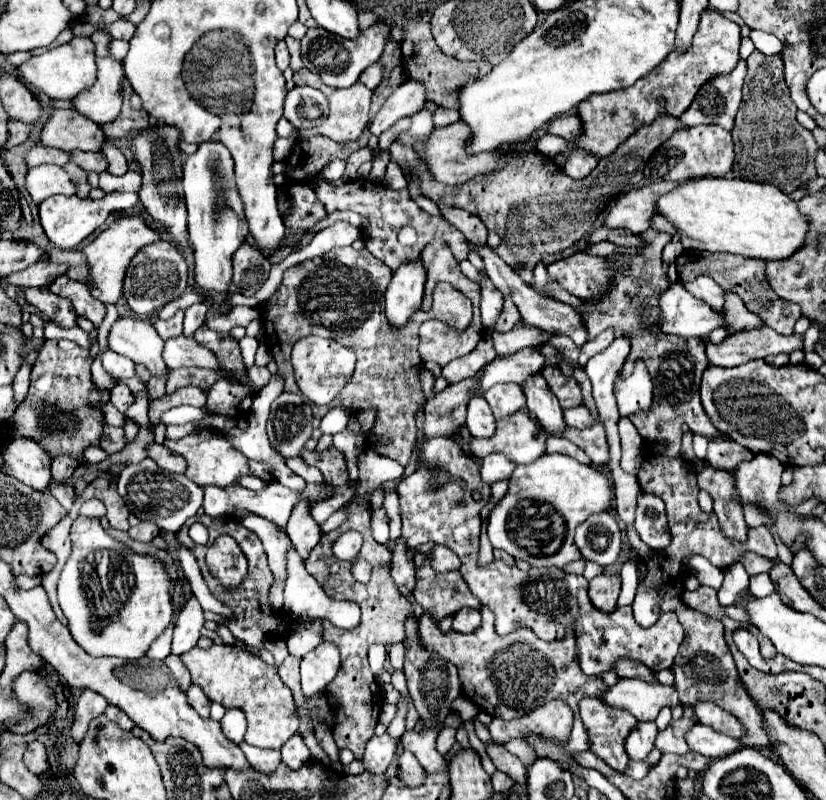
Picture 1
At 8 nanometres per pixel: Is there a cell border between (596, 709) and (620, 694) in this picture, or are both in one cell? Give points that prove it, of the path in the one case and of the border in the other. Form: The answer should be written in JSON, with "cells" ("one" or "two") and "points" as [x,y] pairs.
{"cells":"two","points":[[599,697],[599,699],[605,700],[606,704],[627,710],[639,721]]}

